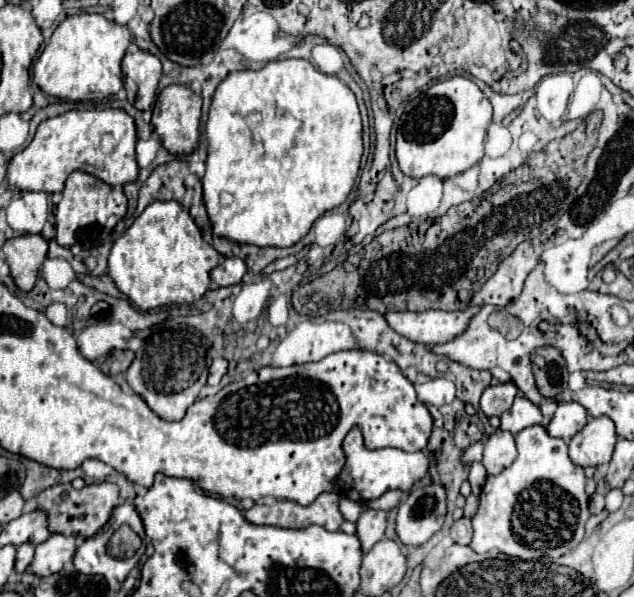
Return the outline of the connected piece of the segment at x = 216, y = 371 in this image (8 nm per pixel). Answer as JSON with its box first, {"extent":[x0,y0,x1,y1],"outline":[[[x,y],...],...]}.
{"extent":[209,357,227,385],"outline":[[[219,357],[219,359],[213,359],[211,367],[209,367],[209,385],[219,385],[221,377],[227,373],[227,359]]]}

